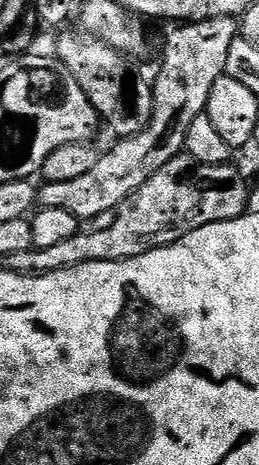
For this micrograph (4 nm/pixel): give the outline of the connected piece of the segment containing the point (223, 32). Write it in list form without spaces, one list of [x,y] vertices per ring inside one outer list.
[[[233,16],[224,18],[208,18],[200,22],[182,22],[166,36],[166,49],[162,52],[162,69],[158,72],[158,77],[152,80],[154,89],[154,112],[150,116],[150,124],[144,130],[140,130],[134,136],[128,136],[117,141],[115,148],[103,151],[98,157],[96,166],[88,170],[72,182],[52,182],[43,183],[37,189],[36,200],[41,207],[52,210],[68,210],[80,222],[91,222],[96,218],[96,214],[105,213],[107,210],[117,209],[132,194],[160,170],[160,166],[168,166],[172,158],[183,155],[188,129],[196,118],[200,118],[205,113],[208,106],[208,94],[212,94],[212,86],[216,86],[216,78],[226,75],[228,66],[228,49],[232,47],[232,42],[239,39],[240,24]]]

